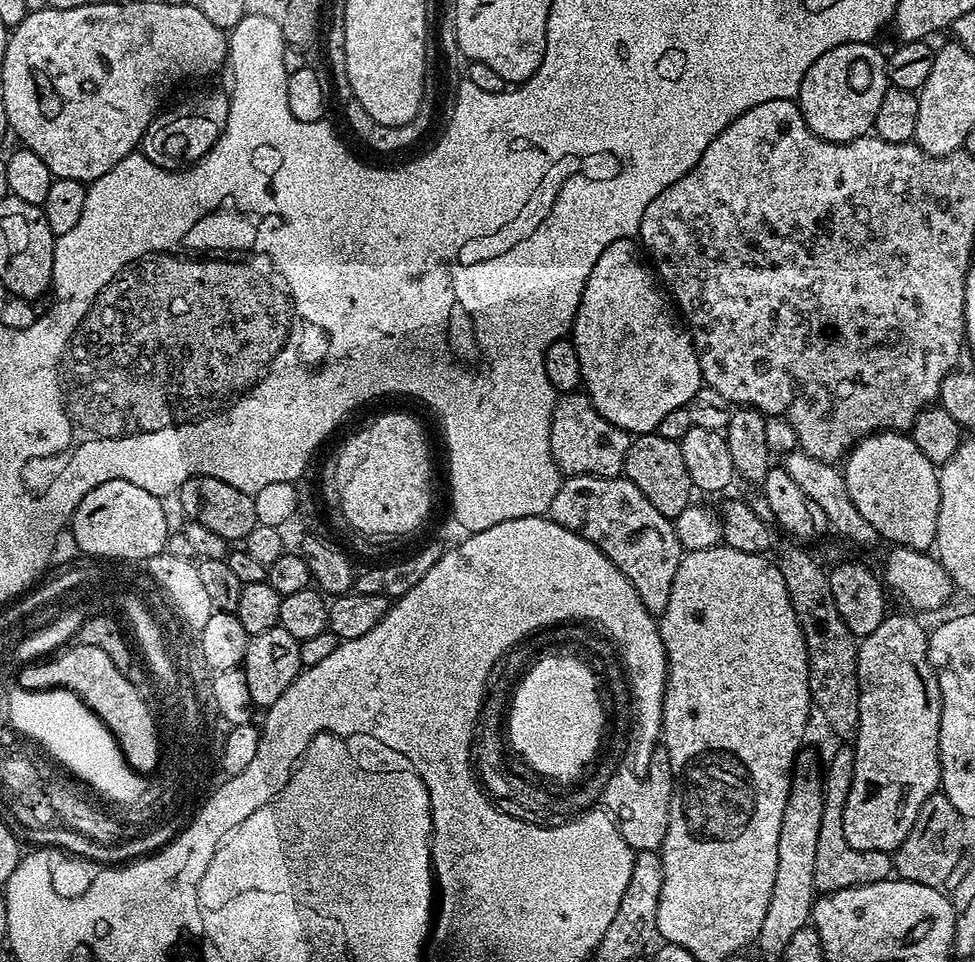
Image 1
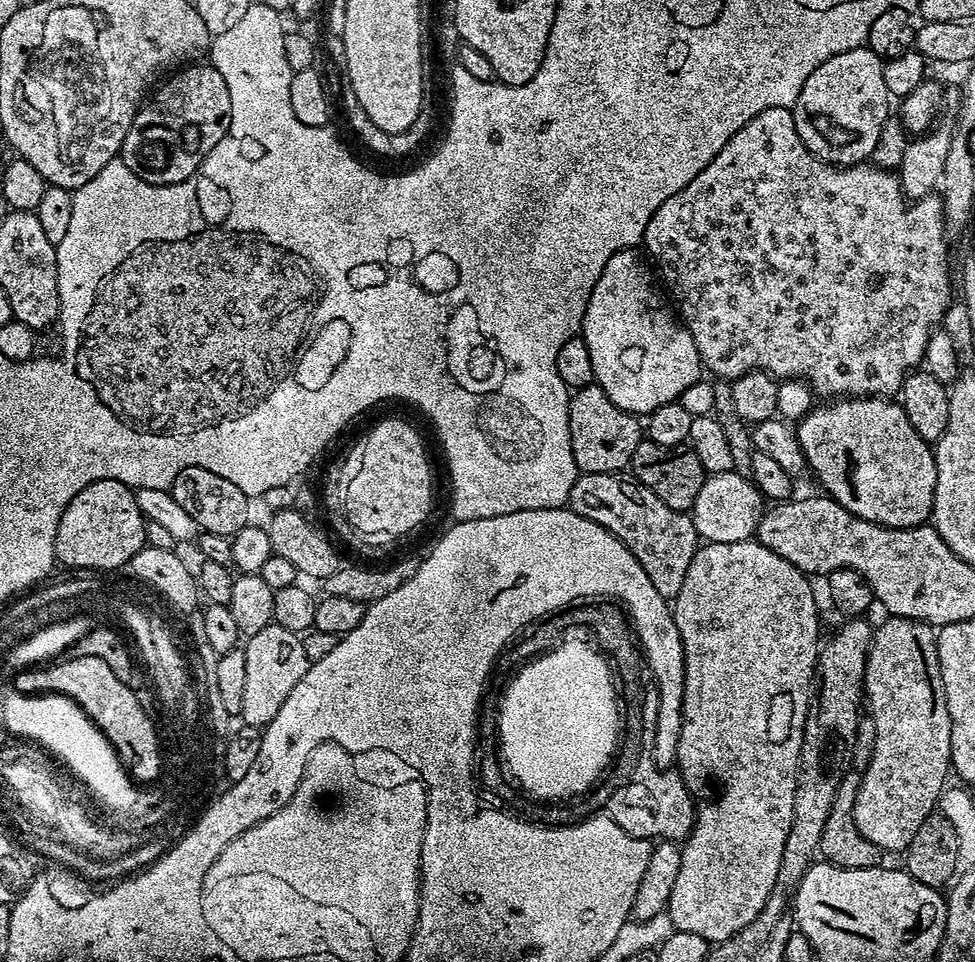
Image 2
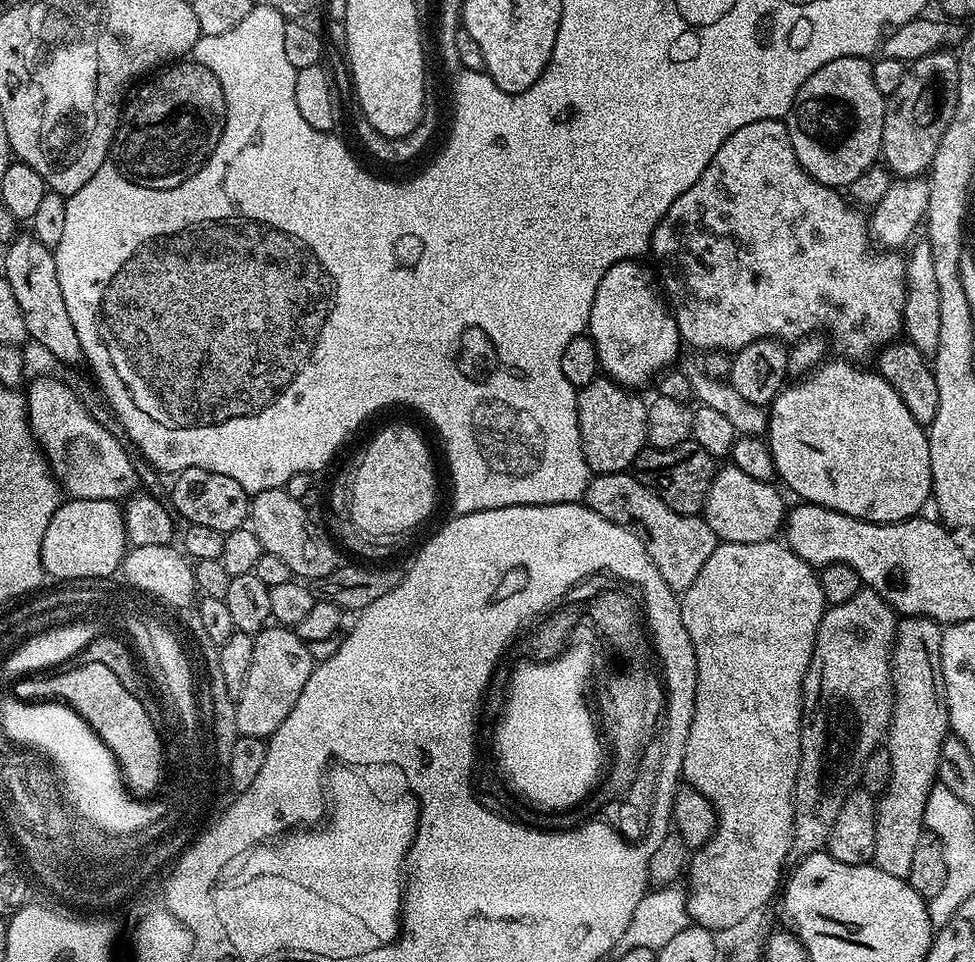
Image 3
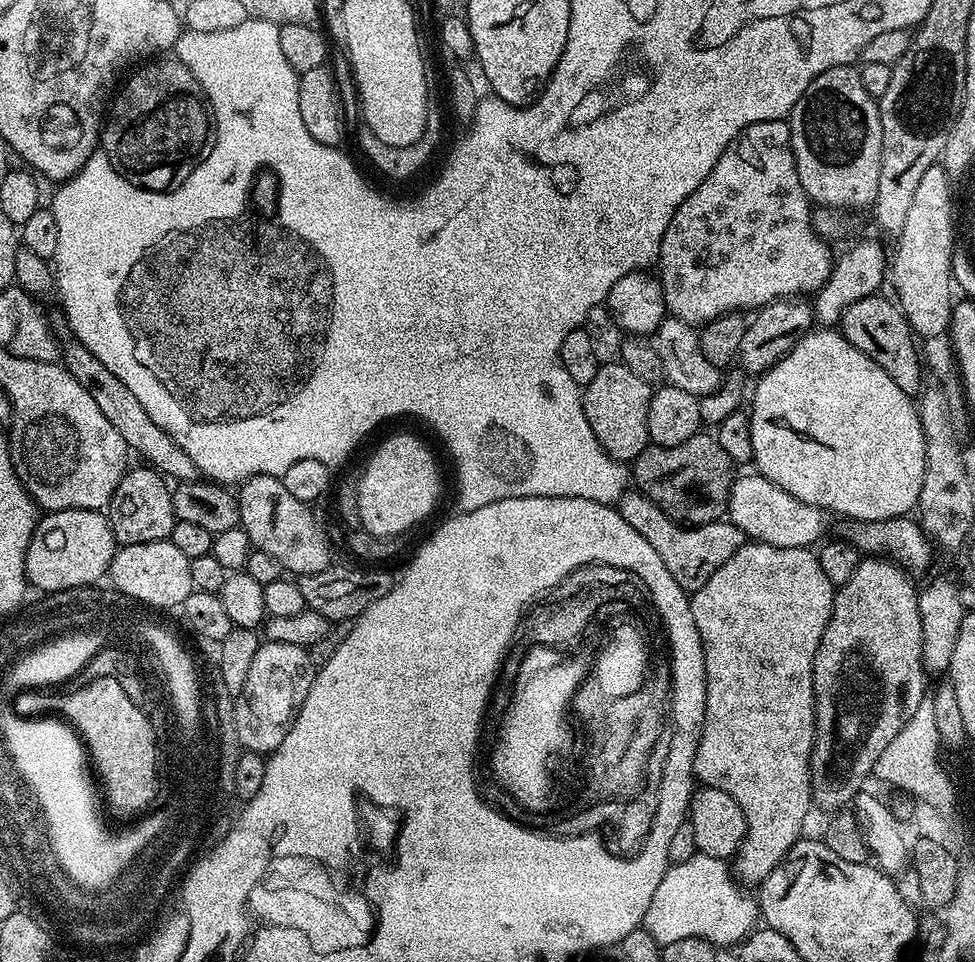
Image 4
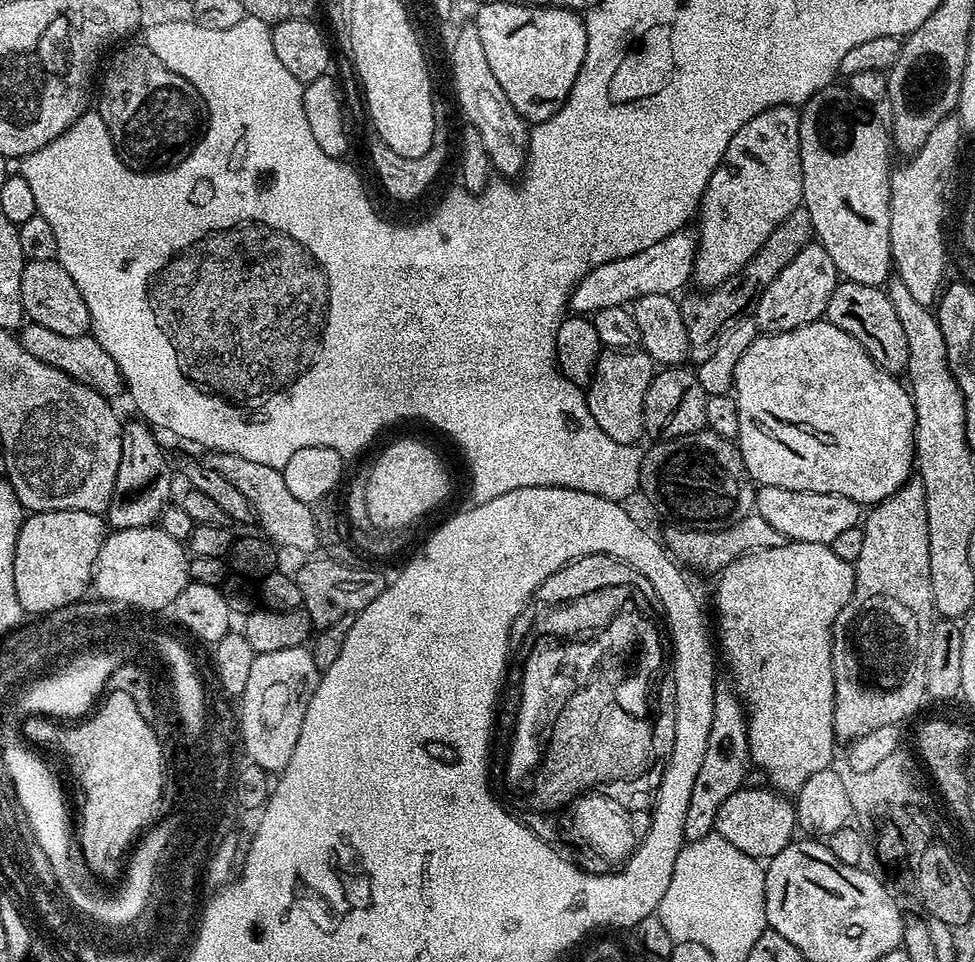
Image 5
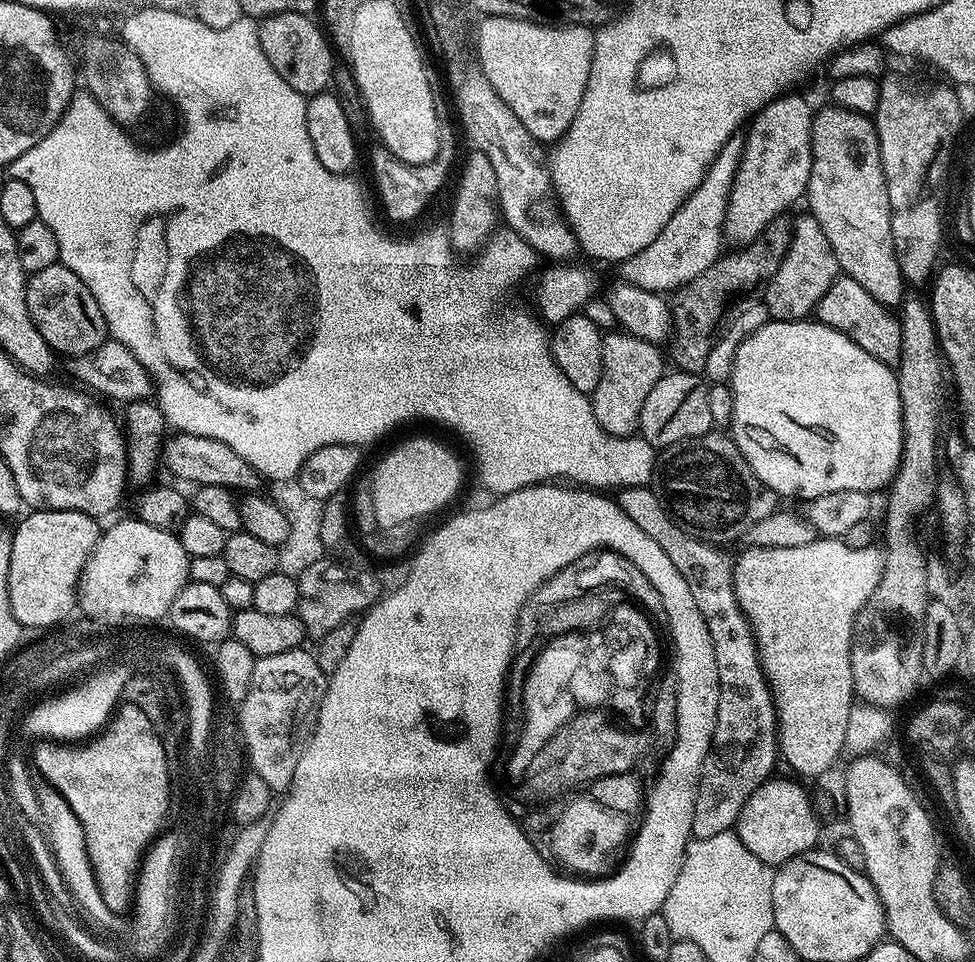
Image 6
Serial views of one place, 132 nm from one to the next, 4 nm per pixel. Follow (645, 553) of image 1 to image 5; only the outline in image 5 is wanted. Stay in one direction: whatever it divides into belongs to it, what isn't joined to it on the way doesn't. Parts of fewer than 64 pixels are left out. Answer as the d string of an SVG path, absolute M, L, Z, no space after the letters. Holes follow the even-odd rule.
M758 515L747 516L738 522L731 524L729 528L723 528L717 532L700 532L696 528L687 526L672 526L662 535L662 543L672 554L673 560L689 569L697 568L700 572L713 572L719 574L723 572L730 562L734 562L739 556L746 555L754 550L770 550L774 546L785 544L785 538L766 522L766 518ZM689 564L689 565L688 565Z

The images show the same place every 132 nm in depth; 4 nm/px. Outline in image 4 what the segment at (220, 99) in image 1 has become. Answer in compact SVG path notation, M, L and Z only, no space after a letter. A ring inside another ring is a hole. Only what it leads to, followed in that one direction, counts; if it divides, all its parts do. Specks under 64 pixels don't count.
M160 58L155 62L145 63L148 64L145 68L138 69L137 72L125 82L124 89L121 90L120 97L116 100L116 105L114 105L114 100L110 111L107 113L106 119L103 121L100 139L103 155L105 155L111 165L118 170L118 174L126 178L126 180L130 181L132 184L138 185L139 188L151 192L171 191L173 188L176 188L177 185L190 176L201 161L209 156L209 152L213 148L213 142L216 138L216 117L212 115L212 106L208 103L208 95L204 93L204 88L198 82L198 78L194 78L192 71L189 70L185 64L181 64L179 60L175 58L169 58L169 60L164 59L168 58Z

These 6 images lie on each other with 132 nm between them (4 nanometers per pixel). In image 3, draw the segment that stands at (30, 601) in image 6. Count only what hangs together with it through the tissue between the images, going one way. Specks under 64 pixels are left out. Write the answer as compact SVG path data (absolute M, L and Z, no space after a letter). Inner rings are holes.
M86 498L65 499L54 510L50 526L42 538L42 566L49 577L60 582L83 582L108 578L112 571L124 563L124 554L129 547L124 514L115 500Z

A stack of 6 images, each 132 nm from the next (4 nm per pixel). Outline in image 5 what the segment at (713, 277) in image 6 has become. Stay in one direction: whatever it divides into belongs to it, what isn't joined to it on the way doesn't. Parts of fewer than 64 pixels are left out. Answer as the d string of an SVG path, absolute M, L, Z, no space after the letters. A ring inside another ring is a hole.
M801 206L795 208L781 224L766 238L766 242L746 262L741 272L735 272L726 282L722 282L717 288L707 290L696 290L693 296L679 301L680 313L682 314L682 326L686 326L686 338L688 339L688 360L693 365L699 366L718 350L720 338L725 331L737 324L739 320L745 319L755 309L760 301L760 296L794 262L794 258L808 244L813 243L814 233L812 231L812 219L807 208Z

